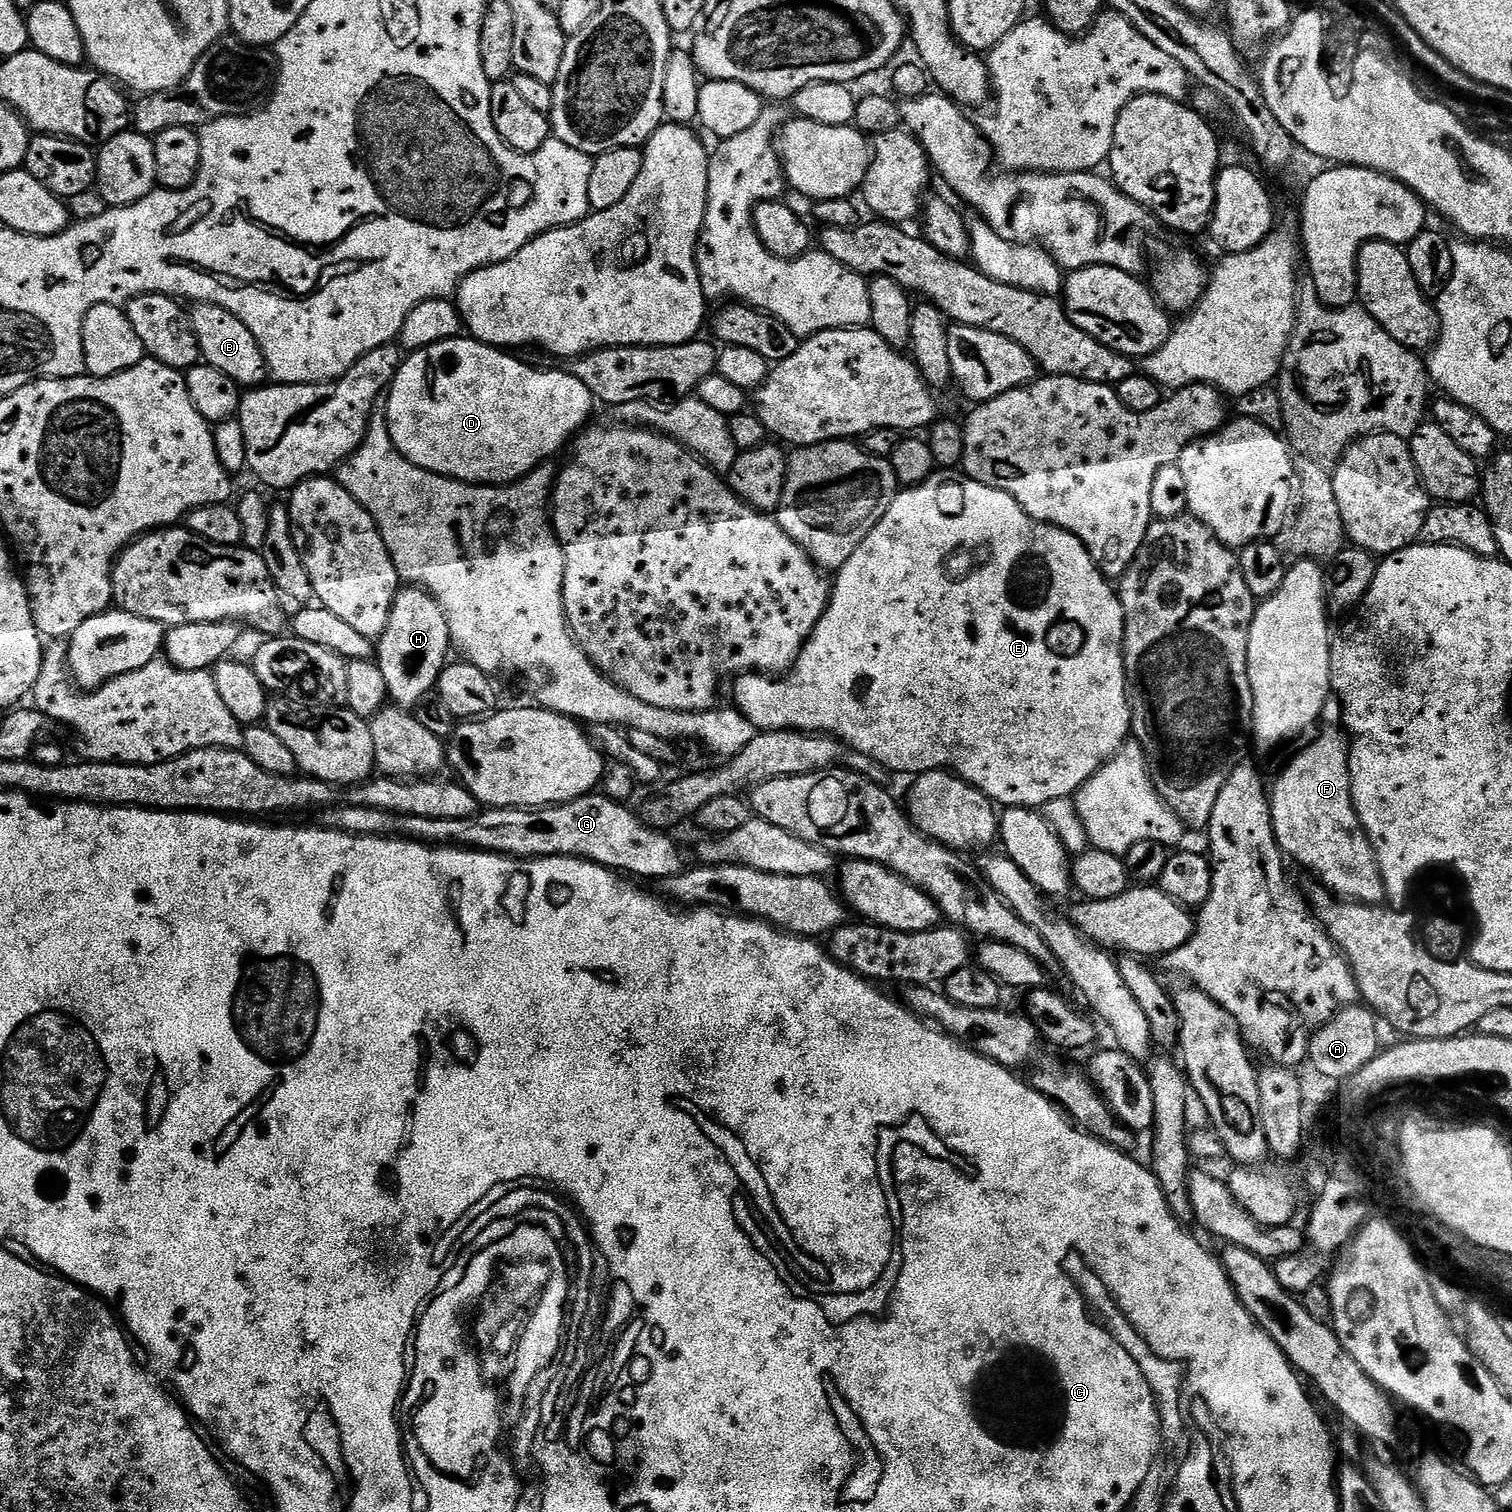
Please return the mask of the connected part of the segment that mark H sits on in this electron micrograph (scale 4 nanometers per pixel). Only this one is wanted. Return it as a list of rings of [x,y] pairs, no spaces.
[[[415,586],[401,587],[392,600],[386,630],[376,644],[375,663],[386,678],[388,700],[397,708],[415,709],[427,692],[433,691],[442,670],[449,663],[448,623],[442,606],[430,593]]]

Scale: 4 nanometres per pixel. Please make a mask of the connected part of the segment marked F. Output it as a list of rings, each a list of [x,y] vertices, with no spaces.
[[[1324,730],[1317,740],[1312,740],[1284,769],[1280,772],[1280,777],[1276,780],[1276,785],[1270,788],[1270,803],[1272,806],[1272,829],[1276,835],[1276,843],[1280,845],[1280,851],[1284,853],[1289,861],[1297,860],[1304,868],[1309,868],[1314,875],[1317,876],[1319,883],[1327,888],[1329,892],[1335,894],[1337,897],[1343,898],[1349,902],[1357,904],[1371,904],[1373,906],[1380,906],[1385,903],[1386,897],[1384,895],[1384,879],[1380,873],[1380,867],[1376,861],[1376,855],[1372,849],[1372,843],[1368,841],[1367,834],[1364,833],[1364,828],[1360,824],[1358,814],[1352,805],[1352,783],[1350,782],[1350,774],[1348,773],[1348,745],[1349,741],[1346,739],[1345,733],[1340,730]]]

